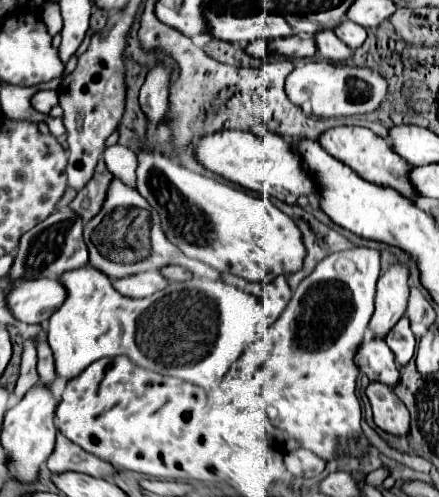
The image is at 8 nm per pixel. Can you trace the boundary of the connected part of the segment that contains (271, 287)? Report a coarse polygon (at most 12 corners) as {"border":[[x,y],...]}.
{"border":[[236,276],[222,280],[258,296],[274,322],[292,296],[284,276],[270,284],[248,284]]}

